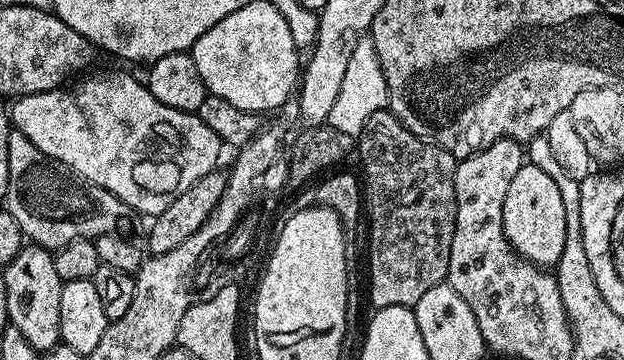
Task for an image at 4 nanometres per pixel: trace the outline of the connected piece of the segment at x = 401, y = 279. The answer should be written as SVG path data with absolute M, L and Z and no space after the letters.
M385 109L374 113L370 117L370 121L366 121L366 125L362 129L362 133L358 137L358 154L360 153L360 167L364 170L364 175L362 174L362 203L366 208L366 223L368 219L368 295L367 298L370 300L372 298L373 308L379 309L381 307L411 307L415 308L418 301L422 301L422 296L425 295L430 289L434 289L434 285L445 282L448 278L448 266L450 265L450 245L454 241L454 229L456 228L456 165L458 160L453 157L450 152L441 147L437 147L435 143L429 143L426 139L419 139L410 129L406 129L402 125L402 121L396 118L391 111Z

